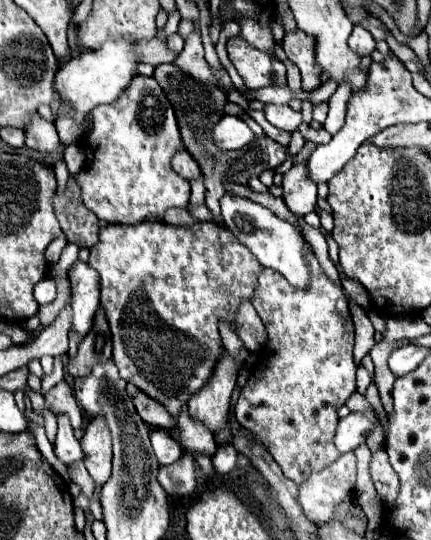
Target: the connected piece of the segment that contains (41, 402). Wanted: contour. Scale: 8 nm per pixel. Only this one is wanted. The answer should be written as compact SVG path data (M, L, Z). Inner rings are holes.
M27 386L27 392L25 392L25 396L29 396L29 399L32 403L32 409L37 414L41 415L42 410L49 409L46 405L45 398L39 394L39 392L35 392L35 390L31 390L29 386Z

